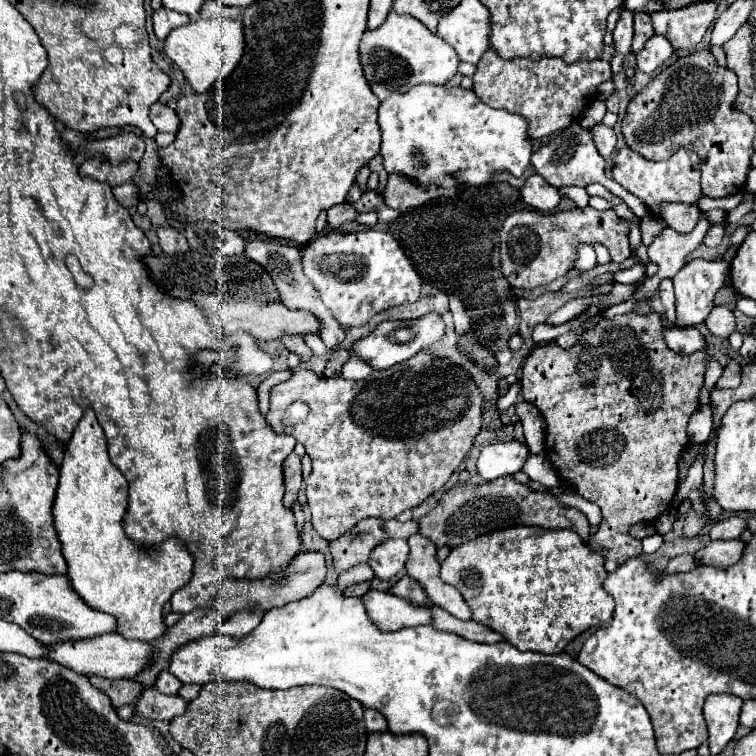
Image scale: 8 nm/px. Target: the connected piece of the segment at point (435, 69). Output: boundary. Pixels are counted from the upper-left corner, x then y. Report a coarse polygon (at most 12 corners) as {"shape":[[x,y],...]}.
{"shape":[[394,9],[364,31],[360,63],[380,101],[444,85],[458,55]]}

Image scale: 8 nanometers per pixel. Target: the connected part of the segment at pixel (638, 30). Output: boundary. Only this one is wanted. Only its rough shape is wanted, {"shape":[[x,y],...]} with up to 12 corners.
{"shape":[[634,13],[632,53],[654,35],[648,13]]}

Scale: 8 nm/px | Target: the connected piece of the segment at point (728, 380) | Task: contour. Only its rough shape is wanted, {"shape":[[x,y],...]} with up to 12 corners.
{"shape":[[730,361],[724,367],[716,387],[738,387],[742,381],[742,365]]}

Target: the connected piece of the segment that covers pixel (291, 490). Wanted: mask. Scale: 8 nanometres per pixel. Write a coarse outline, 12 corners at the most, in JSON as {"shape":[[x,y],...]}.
{"shape":[[300,457],[284,461],[284,507],[292,507],[302,487]]}

